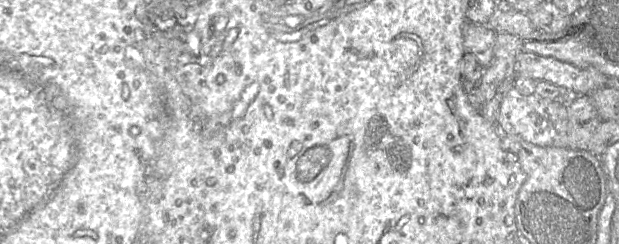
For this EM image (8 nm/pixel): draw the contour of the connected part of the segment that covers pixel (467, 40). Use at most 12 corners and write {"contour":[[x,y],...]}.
{"contour":[[466,21],[464,52],[482,67],[490,65],[497,34],[487,25]]}

